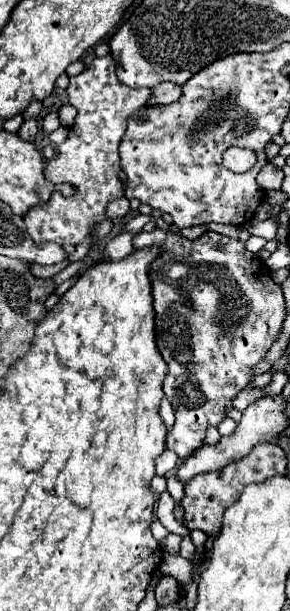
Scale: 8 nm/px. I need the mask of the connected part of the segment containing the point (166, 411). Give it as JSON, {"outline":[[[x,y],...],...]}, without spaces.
{"outline":[[[161,399],[161,417],[163,417],[163,421],[165,421],[167,431],[171,431],[171,429],[173,429],[173,423],[175,423],[175,417],[173,417],[171,403],[167,403],[167,399]]]}

